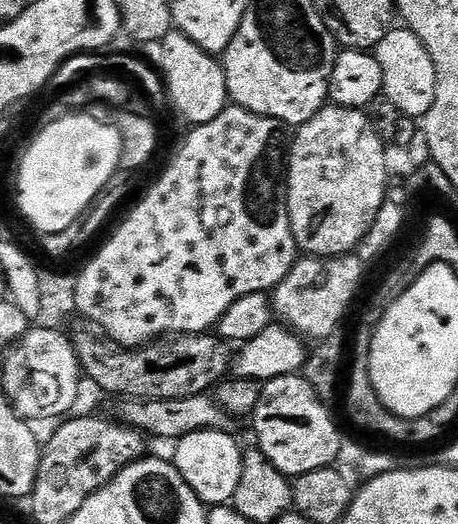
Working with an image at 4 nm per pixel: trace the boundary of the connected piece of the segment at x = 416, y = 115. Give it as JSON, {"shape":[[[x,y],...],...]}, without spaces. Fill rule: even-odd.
{"shape":[[[391,29],[378,42],[376,54],[382,70],[382,95],[401,115],[410,115],[415,120],[421,120],[432,109],[432,101],[436,101],[436,65],[432,57],[428,57],[428,49],[408,29]]]}

